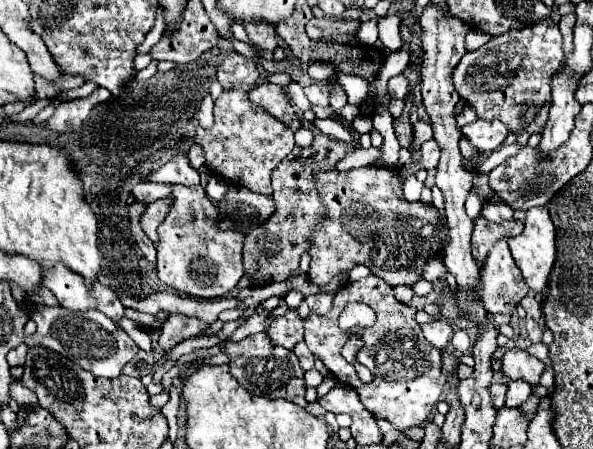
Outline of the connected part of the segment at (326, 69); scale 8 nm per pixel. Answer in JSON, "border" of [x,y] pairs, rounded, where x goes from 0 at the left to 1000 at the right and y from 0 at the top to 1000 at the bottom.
{"border":[[[530,136],[519,145],[519,167],[526,171],[526,180],[550,180],[563,163],[567,163],[567,149],[546,136]]]}

